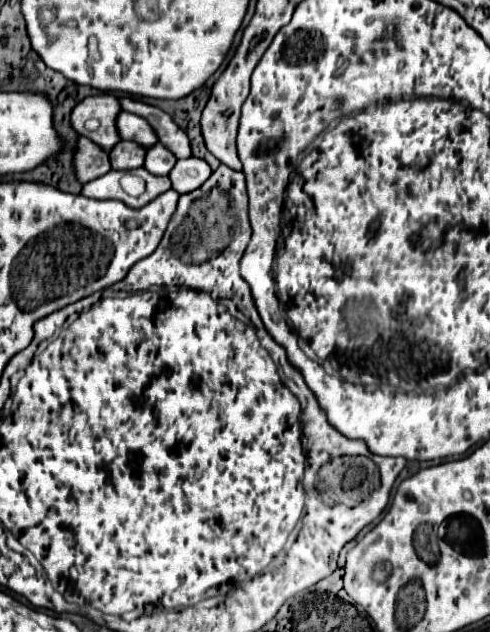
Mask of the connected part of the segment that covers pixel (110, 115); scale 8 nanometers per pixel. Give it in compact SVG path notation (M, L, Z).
M111 93L91 95L73 109L71 125L79 135L95 141L101 149L111 151L121 141L115 127L119 111L121 107L115 95Z

